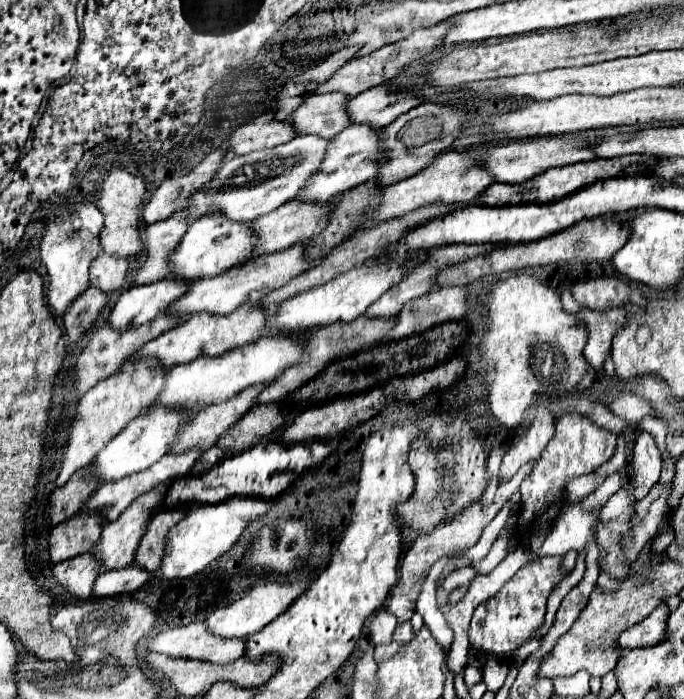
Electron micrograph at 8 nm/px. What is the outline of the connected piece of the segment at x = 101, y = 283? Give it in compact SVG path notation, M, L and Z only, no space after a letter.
M100 250L100 254L90 264L90 284L98 286L102 292L114 292L122 288L128 280L130 262Z

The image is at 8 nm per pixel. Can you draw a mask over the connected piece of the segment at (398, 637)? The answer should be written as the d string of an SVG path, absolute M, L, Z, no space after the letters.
M410 622L398 624L396 630L394 630L394 634L392 634L392 638L394 638L396 642L408 642L408 640L412 640L414 636L414 630Z

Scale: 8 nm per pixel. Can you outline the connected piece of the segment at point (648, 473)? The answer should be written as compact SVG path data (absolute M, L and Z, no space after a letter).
M640 432L636 438L636 444L634 444L634 458L632 458L632 466L636 470L636 474L634 474L636 500L646 496L650 492L650 488L658 482L660 462L662 462L662 456L654 442L654 436L648 432Z

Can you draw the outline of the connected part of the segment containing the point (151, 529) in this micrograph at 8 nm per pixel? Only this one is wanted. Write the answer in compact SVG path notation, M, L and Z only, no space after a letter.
M160 510L150 518L146 532L136 550L136 558L134 558L136 566L140 566L146 572L158 570L166 530L170 530L170 526L174 526L174 522L178 522L178 518L182 518L182 514L184 514L182 510Z

